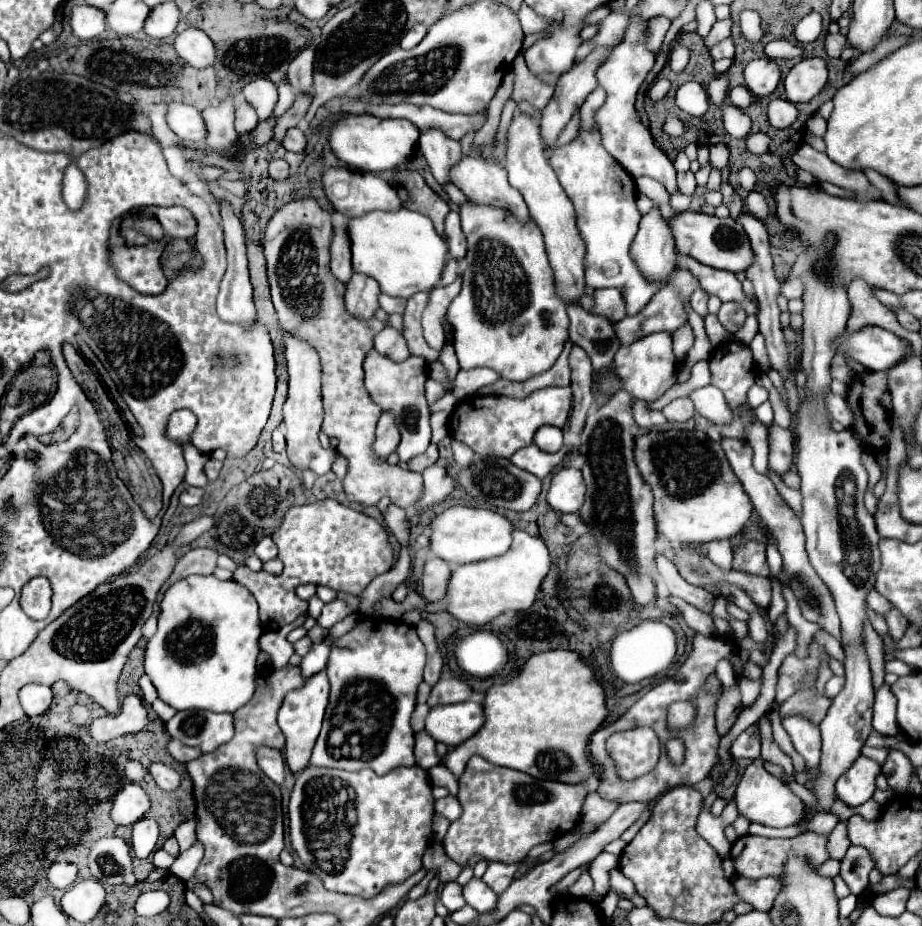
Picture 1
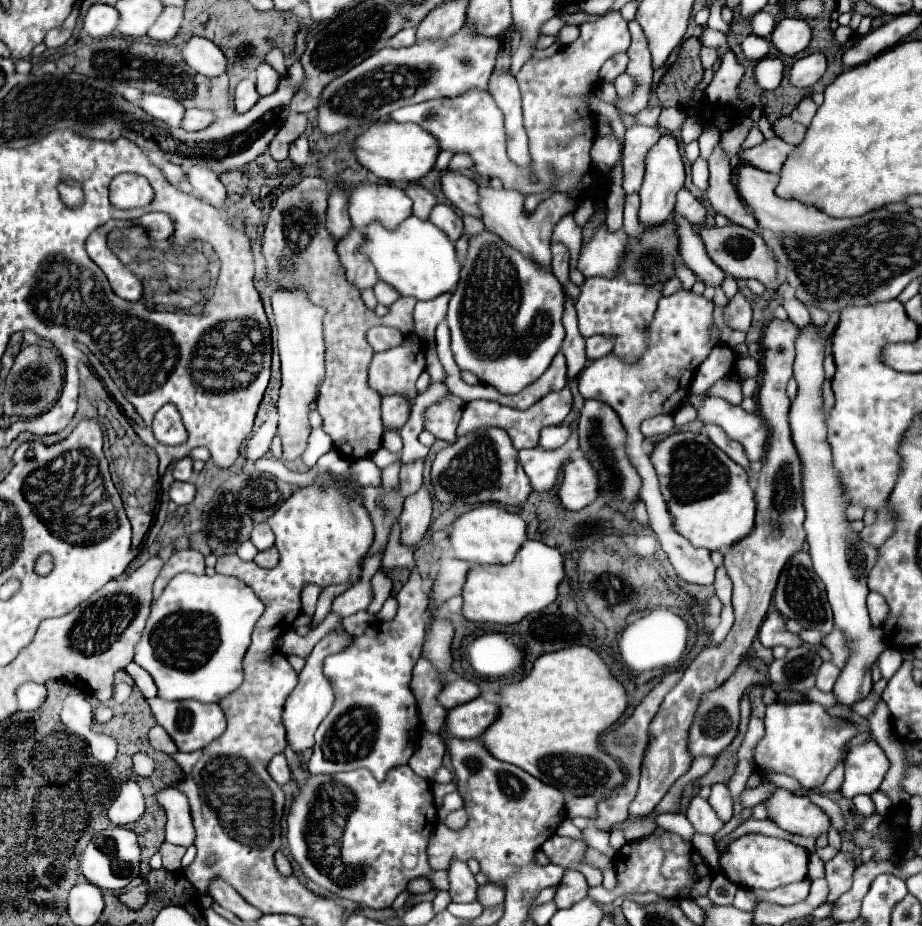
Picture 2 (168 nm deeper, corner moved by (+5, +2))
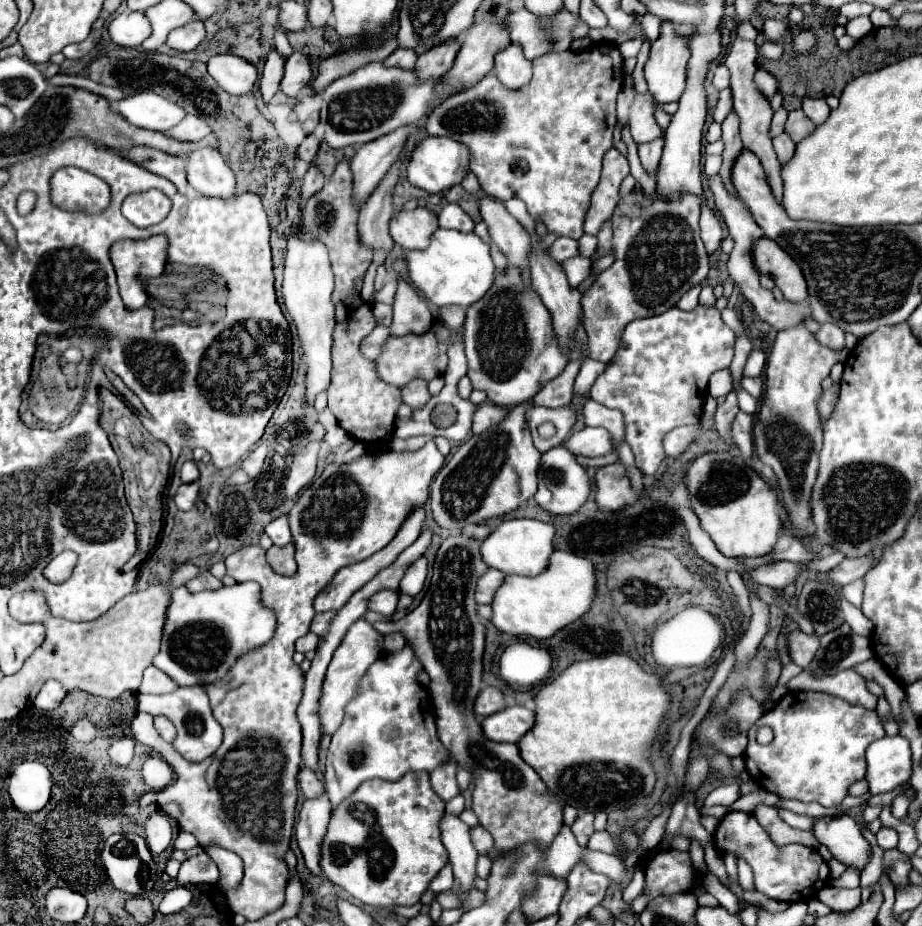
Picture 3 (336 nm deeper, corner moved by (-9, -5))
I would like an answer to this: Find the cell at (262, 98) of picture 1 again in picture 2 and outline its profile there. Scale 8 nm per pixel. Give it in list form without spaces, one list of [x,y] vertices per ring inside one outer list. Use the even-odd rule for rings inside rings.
[[[265,62],[259,64],[259,68],[257,68],[257,92],[261,96],[273,94],[277,90],[277,86],[279,86],[279,74],[277,74],[277,70],[273,66],[265,64]]]

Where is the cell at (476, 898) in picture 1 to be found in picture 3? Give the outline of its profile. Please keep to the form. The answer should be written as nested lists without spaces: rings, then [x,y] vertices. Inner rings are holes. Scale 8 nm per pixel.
[[[443,815],[441,819],[441,839],[443,845],[449,853],[449,859],[453,863],[453,875],[461,883],[465,891],[471,891],[475,887],[477,879],[477,857],[479,853],[475,851],[471,837],[469,837],[469,827],[457,817],[457,815]]]

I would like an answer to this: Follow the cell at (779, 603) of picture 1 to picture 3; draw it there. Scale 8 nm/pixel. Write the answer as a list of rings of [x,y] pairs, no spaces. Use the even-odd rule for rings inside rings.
[[[801,629],[789,631],[785,637],[789,657],[795,665],[807,669],[811,659],[815,657],[815,651],[819,649],[819,637],[817,635],[805,635]]]

